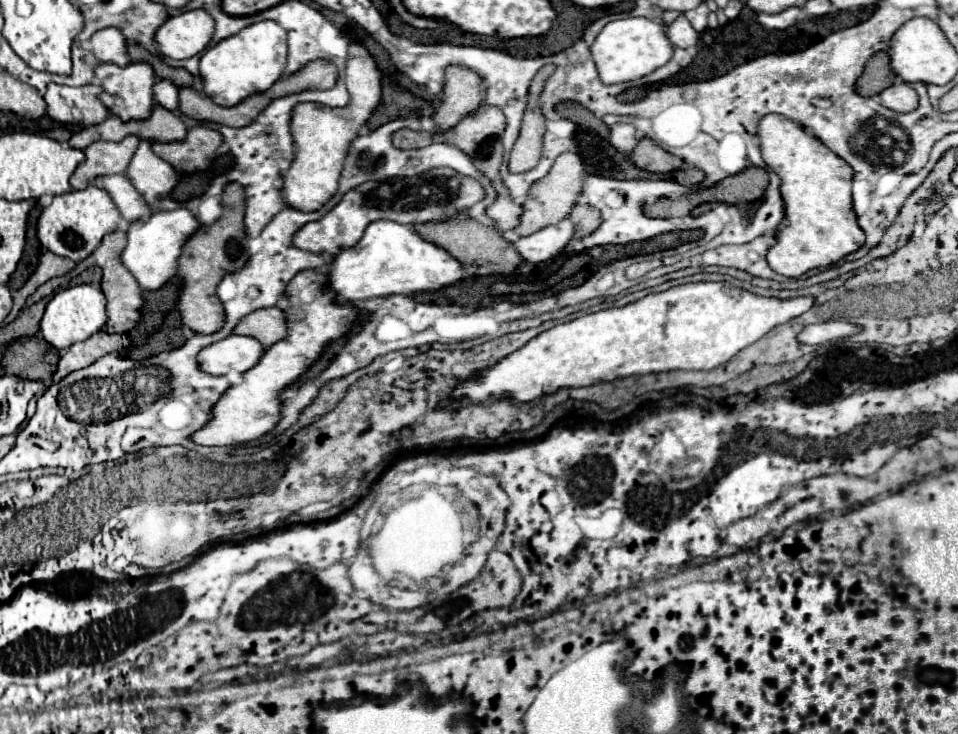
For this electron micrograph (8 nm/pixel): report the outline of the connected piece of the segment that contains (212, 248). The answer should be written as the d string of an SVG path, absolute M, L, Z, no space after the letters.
M236 182L228 184L224 194L222 194L222 216L216 220L212 226L202 226L186 244L178 262L178 272L184 278L184 290L180 294L180 316L184 326L194 330L196 334L214 334L218 332L224 322L224 306L216 296L216 288L220 280L232 272L232 258L228 256L228 246L226 244L246 244L246 226L244 226L244 210L246 210L246 196L244 188Z

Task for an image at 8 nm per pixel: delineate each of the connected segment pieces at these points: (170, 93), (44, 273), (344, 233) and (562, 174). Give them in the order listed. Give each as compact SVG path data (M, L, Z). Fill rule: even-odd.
M160 80L156 86L154 86L154 100L156 104L160 104L162 108L170 110L170 112L176 112L178 110L178 86L172 84L170 80Z
M44 252L44 254L40 256L40 264L38 264L36 272L34 272L34 274L30 276L30 280L14 294L14 308L12 308L11 312L3 321L4 326L16 319L20 308L22 308L22 304L26 302L26 298L32 296L44 282L48 282L50 278L68 274L70 270L74 270L74 266L76 266L76 262L72 262L70 258L60 258L60 256L52 254L52 252Z
M434 168L420 176L392 178L384 182L364 182L344 194L344 198L320 220L306 224L296 232L296 246L306 252L336 256L340 250L356 246L366 226L376 220L392 220L398 224L444 222L484 200L484 186L470 176L462 176L452 168Z
M576 151L560 154L552 164L550 172L530 188L530 198L524 202L524 212L520 224L516 226L516 234L530 236L536 230L542 230L550 224L558 224L560 220L568 218L570 210L578 204L582 186L584 186L584 164L581 156Z

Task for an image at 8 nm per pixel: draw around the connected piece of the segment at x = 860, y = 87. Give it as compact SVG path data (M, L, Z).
M882 50L868 60L864 74L856 82L856 92L860 96L876 96L894 82L896 82L896 74L890 68L890 54Z

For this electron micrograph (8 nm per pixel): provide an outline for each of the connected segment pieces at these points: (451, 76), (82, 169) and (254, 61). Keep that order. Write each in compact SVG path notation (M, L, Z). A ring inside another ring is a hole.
M448 66L444 94L434 114L434 132L442 134L454 128L470 112L474 112L486 98L486 86L482 78L464 66Z
M128 136L122 142L94 142L88 146L88 150L84 150L86 162L80 164L70 178L72 190L84 190L98 176L126 172L130 160L134 158L138 142L140 138Z
M258 22L258 24L252 24L252 26L244 28L240 34L234 34L232 38L226 38L220 44L216 44L214 48L208 48L204 52L204 56L200 60L200 76L202 76L204 92L218 106L226 106L226 108L238 106L244 98L262 94L264 90L270 90L272 84L278 82L284 76L286 56L288 56L286 30L280 24L276 24L276 22Z

